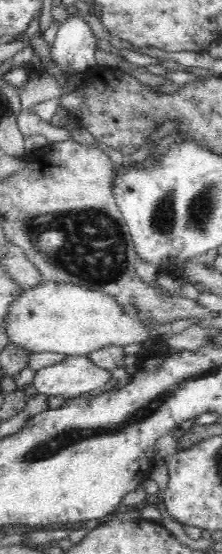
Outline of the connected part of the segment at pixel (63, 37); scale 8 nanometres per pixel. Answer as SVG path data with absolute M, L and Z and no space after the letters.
M69 17L57 31L50 56L63 72L83 73L97 65L97 49L97 37L91 26L79 17Z

